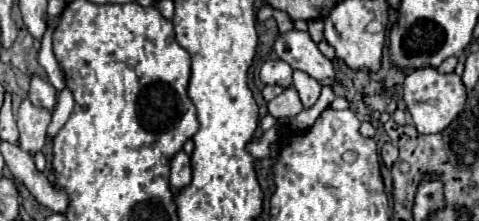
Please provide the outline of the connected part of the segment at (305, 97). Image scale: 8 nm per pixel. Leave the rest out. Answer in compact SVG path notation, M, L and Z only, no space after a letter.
M294 72L294 82L292 86L298 90L300 100L304 104L304 110L312 108L320 96L320 84L316 80L312 80L306 72Z

